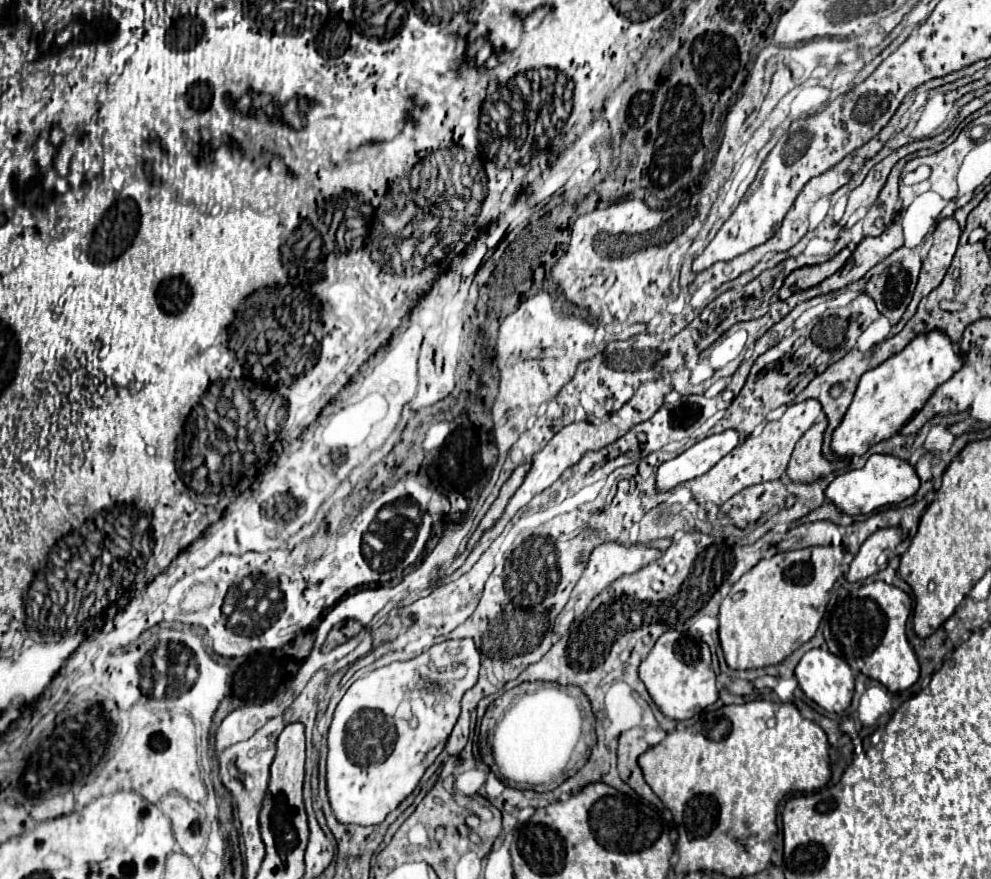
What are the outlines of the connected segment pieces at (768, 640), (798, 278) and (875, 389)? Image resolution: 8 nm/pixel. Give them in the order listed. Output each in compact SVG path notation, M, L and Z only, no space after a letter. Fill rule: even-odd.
M814 546L774 554L748 570L732 586L746 594L740 600L722 600L720 606L720 644L728 666L748 670L780 664L808 642L826 612L830 590L849 569L852 555L846 555L843 546Z
M844 248L840 254L836 254L832 260L828 260L828 262L824 262L824 264L806 266L806 268L794 270L794 272L786 278L786 282L784 282L782 290L778 292L778 296L780 296L782 300L786 300L786 298L792 296L794 292L802 292L802 290L806 290L806 288L812 288L812 286L820 284L822 280L826 280L828 276L832 276L834 272L838 272L838 270L846 264L846 260L848 260L850 256L852 256L852 250L850 250L850 248Z
M944 332L918 334L902 352L862 374L852 404L832 434L832 452L838 456L862 456L870 446L896 434L960 366L962 358Z

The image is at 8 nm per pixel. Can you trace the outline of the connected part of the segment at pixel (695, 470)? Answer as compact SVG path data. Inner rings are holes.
M726 430L696 442L676 458L660 464L656 474L656 490L668 492L686 480L706 474L718 460L722 460L738 444L740 438L736 430Z

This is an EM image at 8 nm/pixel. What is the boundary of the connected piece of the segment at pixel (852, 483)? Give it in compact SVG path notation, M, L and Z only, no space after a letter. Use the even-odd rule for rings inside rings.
M872 454L864 468L850 470L842 476L836 476L826 488L826 498L834 502L842 512L856 516L856 514L868 514L886 504L898 504L914 496L918 488L920 488L920 478L914 466L908 464L908 460L890 454Z

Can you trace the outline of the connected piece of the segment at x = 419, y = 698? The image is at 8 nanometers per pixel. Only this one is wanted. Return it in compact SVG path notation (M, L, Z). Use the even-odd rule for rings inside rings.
M472 638L446 640L446 642L442 642L442 644L432 646L430 650L422 652L420 656L416 656L416 658L412 658L412 660L408 660L408 662L392 662L392 664L384 666L384 668L378 668L378 670L370 672L368 676L358 678L358 680L348 688L348 692L344 694L344 698L342 698L340 704L336 706L336 712L334 712L330 730L328 730L328 764L326 764L328 774L326 774L326 786L328 786L328 800L330 800L330 806L332 806L332 812L334 812L334 816L338 818L338 822L342 822L342 824L358 824L358 826L372 826L372 824L384 822L384 818L386 818L392 810L398 808L398 804L416 788L416 784L420 782L420 778L422 778L422 774L426 772L426 768L428 768L428 766L436 760L436 756L444 750L446 740L448 740L448 736L450 736L450 732L452 732L452 728L454 728L454 724L456 724L456 720L458 720L458 716L460 716L460 700L462 700L464 692L470 690L470 688L476 684L476 680L478 680L478 668L480 668L480 654L478 654L478 650L476 650ZM432 662L434 662L434 666L438 666L440 670L432 670L432 668L430 668ZM442 664L450 664L450 672L448 672L448 674L450 674L452 680L446 682L446 684L442 684L442 686L436 686L436 682L434 682L434 672L444 672L444 670L442 670ZM368 712L380 712L380 714L382 714L382 720L380 720L380 726L382 726L382 728L372 728L372 726L370 726L372 722L370 722L368 716L366 716ZM374 730L384 730L384 736L380 736L380 740L374 740L374 744L368 748L368 752L362 754L362 752L360 752L360 750L362 750L362 744L364 744L364 740L366 740L368 736L374 736Z

